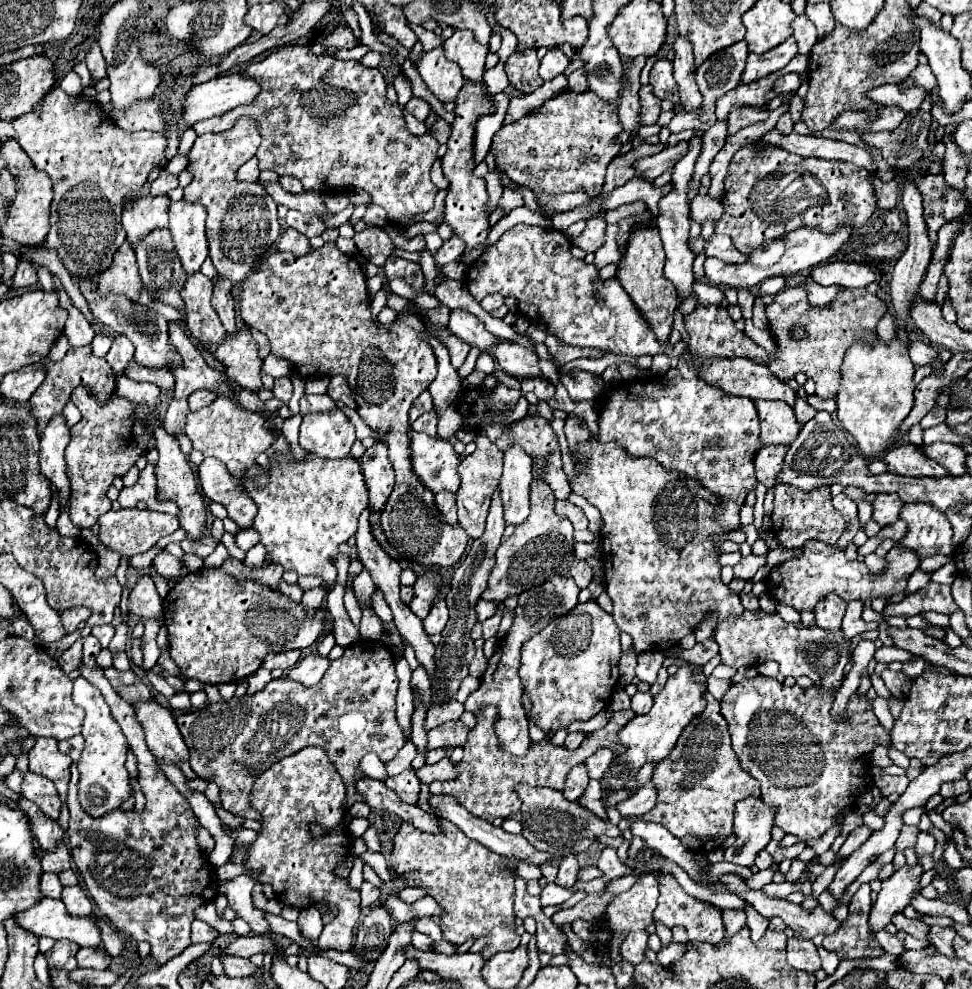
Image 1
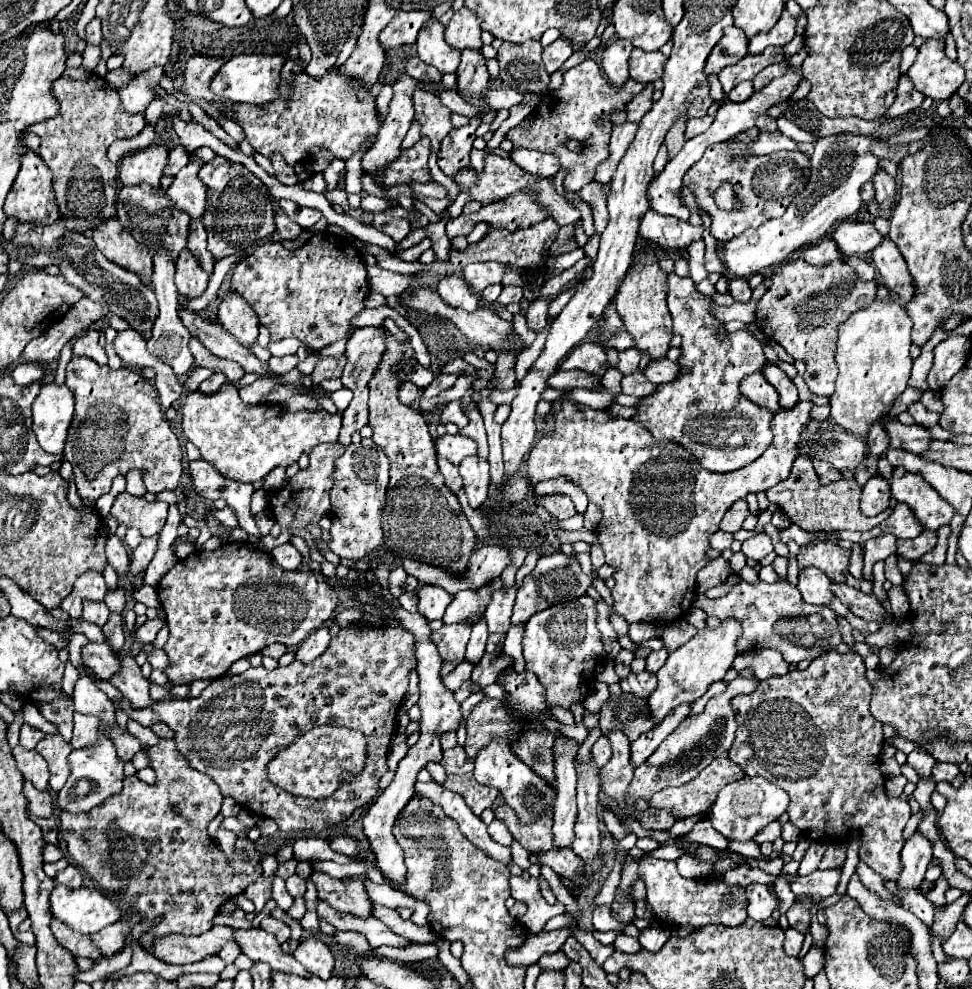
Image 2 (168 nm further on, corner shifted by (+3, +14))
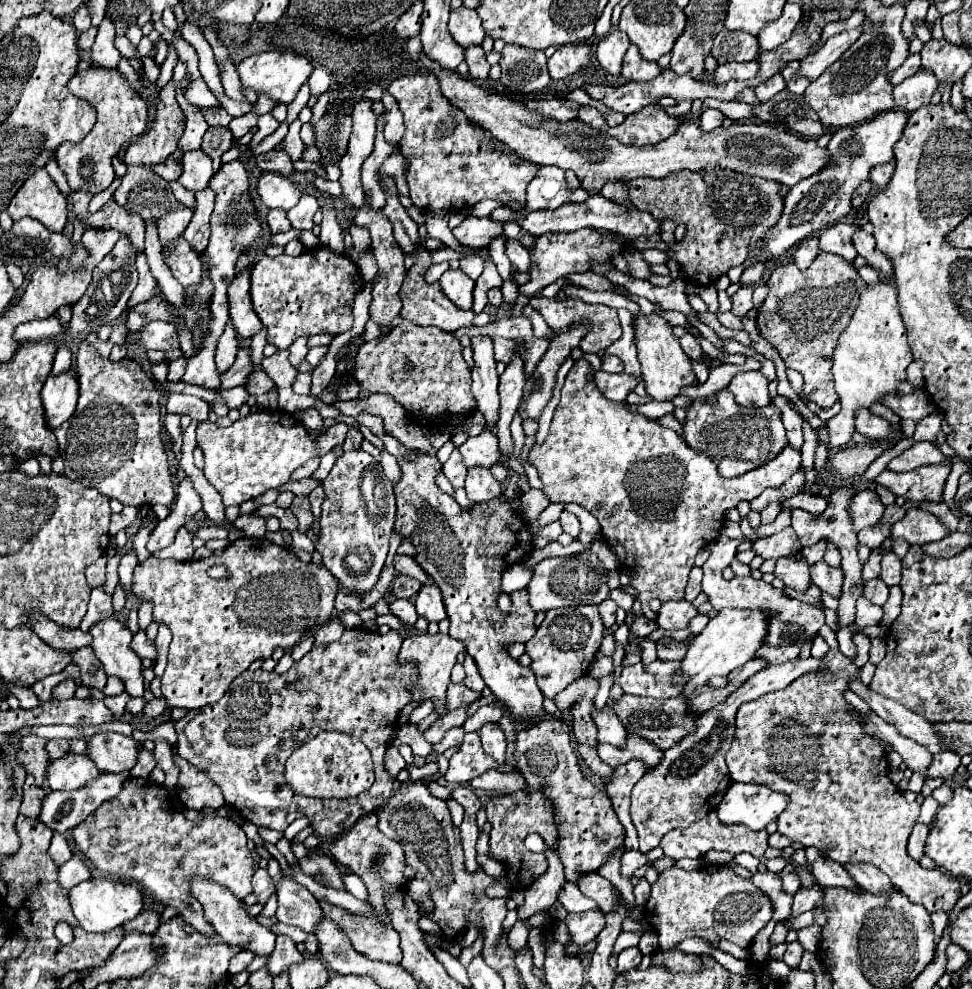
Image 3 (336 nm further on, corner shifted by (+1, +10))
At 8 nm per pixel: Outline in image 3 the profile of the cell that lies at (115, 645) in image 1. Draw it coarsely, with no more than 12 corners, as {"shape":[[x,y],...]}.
{"shape":[[120,554],[108,560],[106,592],[114,594],[118,586]]}

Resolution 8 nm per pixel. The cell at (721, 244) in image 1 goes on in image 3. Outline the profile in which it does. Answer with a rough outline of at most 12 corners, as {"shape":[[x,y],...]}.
{"shape":[[590,196],[582,204],[530,212],[532,236],[580,228],[614,230],[626,240],[660,234],[642,210]]}

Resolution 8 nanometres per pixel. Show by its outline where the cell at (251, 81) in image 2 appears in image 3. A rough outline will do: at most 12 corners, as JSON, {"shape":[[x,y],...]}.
{"shape":[[286,52],[254,54],[236,66],[244,88],[290,104],[312,64]]}

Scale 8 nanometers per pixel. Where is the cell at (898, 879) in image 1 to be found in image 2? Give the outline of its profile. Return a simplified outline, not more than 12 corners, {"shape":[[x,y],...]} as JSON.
{"shape":[[914,832],[902,850],[904,868],[896,882],[918,890],[930,860],[932,842]]}

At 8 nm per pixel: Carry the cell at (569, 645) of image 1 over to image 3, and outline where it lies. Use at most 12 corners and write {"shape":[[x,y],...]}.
{"shape":[[598,606],[546,612],[526,642],[538,688],[554,700],[588,674]]}

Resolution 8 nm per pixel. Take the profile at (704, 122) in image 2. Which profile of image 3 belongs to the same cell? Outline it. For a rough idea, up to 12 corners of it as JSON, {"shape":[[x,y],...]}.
{"shape":[[708,108],[700,116],[702,130],[722,126],[724,114]]}

